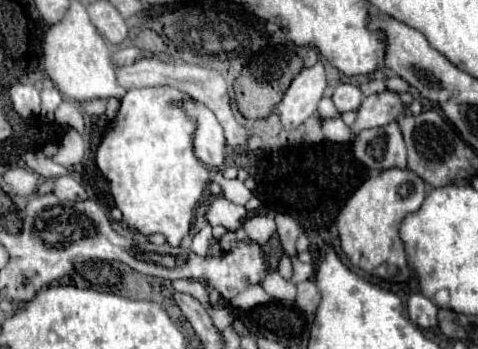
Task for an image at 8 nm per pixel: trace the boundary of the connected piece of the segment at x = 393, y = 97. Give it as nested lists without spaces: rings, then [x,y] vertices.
[[[385,91],[385,93],[369,95],[361,103],[361,107],[357,111],[357,119],[351,125],[351,131],[353,131],[353,135],[357,135],[369,127],[389,125],[391,121],[397,119],[397,115],[401,111],[403,111],[403,103],[401,103],[397,93]]]

